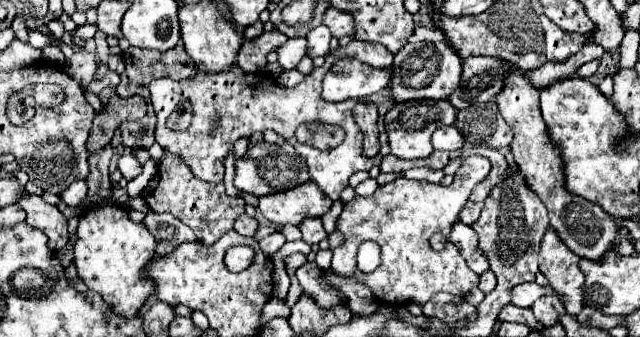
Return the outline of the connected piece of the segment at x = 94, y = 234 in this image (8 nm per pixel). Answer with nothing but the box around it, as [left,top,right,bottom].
[74,204,156,318]

